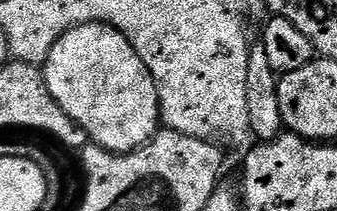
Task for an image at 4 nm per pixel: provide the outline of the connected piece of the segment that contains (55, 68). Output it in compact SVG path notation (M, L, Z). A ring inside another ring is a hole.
M104 22L74 26L57 40L57 44L53 44L42 71L53 100L57 100L59 107L96 146L103 146L114 154L128 154L151 141L160 129L157 84L141 56L137 56L133 44L129 44L127 37L113 26L106 26Z

